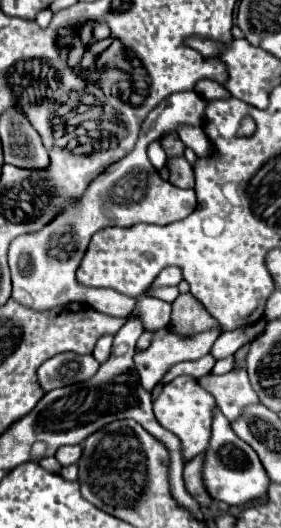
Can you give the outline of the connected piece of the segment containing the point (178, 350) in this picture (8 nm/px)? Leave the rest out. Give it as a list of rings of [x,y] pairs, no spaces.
[[[166,328],[158,330],[154,342],[146,350],[136,350],[134,354],[134,364],[142,386],[146,390],[152,390],[170,366],[206,356],[218,334],[218,330],[208,330],[192,338],[180,338],[176,334],[170,334]]]

